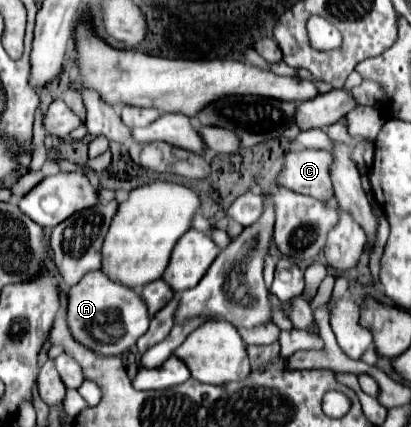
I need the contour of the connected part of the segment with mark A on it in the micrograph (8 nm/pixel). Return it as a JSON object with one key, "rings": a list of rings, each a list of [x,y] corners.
{"rings":[[[102,271],[86,273],[74,287],[66,291],[66,321],[72,337],[84,345],[86,349],[94,351],[96,355],[122,355],[132,349],[148,331],[150,315],[142,297],[116,281],[110,281]]]}

